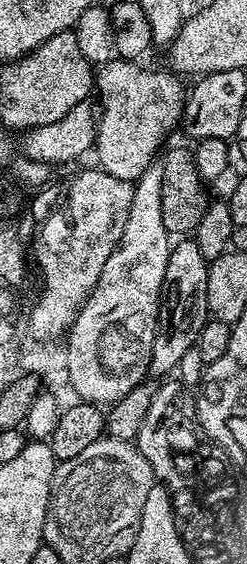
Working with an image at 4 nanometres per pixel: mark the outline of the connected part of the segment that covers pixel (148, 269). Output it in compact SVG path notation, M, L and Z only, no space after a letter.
M154 163L147 167L147 171L143 171L143 175L133 186L133 198L131 199L131 207L127 213L127 223L123 223L123 235L119 239L119 243L111 251L111 259L107 259L107 263L103 263L103 271L99 275L99 283L93 289L89 290L89 297L85 301L83 308L77 313L77 318L73 320L72 327L69 328L67 334L67 346L69 354L67 355L67 366L70 368L70 383L72 392L77 392L77 397L82 402L93 402L94 405L100 407L109 407L119 399L123 399L123 395L127 395L127 391L135 388L139 382L146 380L150 376L151 370L149 364L153 358L153 344L157 338L157 330L159 328L159 314L163 304L163 290L165 288L165 272L167 271L167 259L171 248L171 235L167 231L167 227L163 227L163 207L161 206L161 196L163 195L163 167L160 163Z

